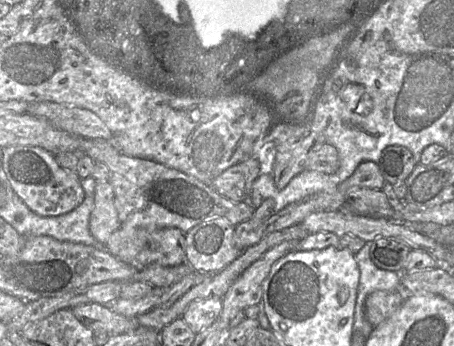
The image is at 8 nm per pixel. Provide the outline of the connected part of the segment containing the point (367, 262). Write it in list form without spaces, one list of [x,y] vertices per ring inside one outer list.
[[[367,242],[355,255],[360,270],[356,305],[363,305],[362,318],[366,322],[368,322],[365,317],[365,301],[367,296],[378,290],[388,292],[401,290],[401,275],[403,274],[378,268],[370,256],[371,243]]]

